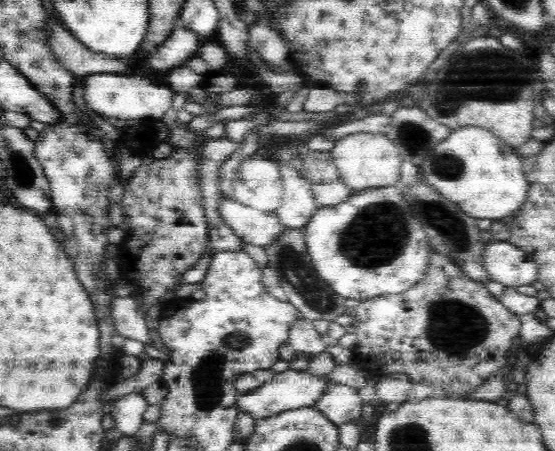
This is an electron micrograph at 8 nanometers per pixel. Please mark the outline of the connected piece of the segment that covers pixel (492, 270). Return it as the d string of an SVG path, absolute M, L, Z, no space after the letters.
M491 240L483 252L482 263L492 281L501 283L505 288L531 285L537 281L539 274L539 265L533 257L508 240Z

